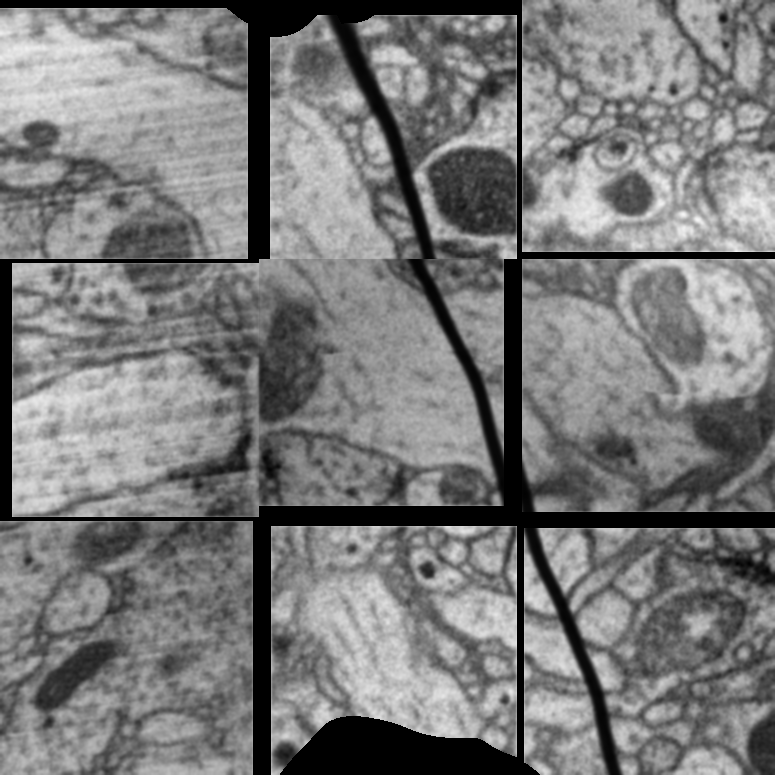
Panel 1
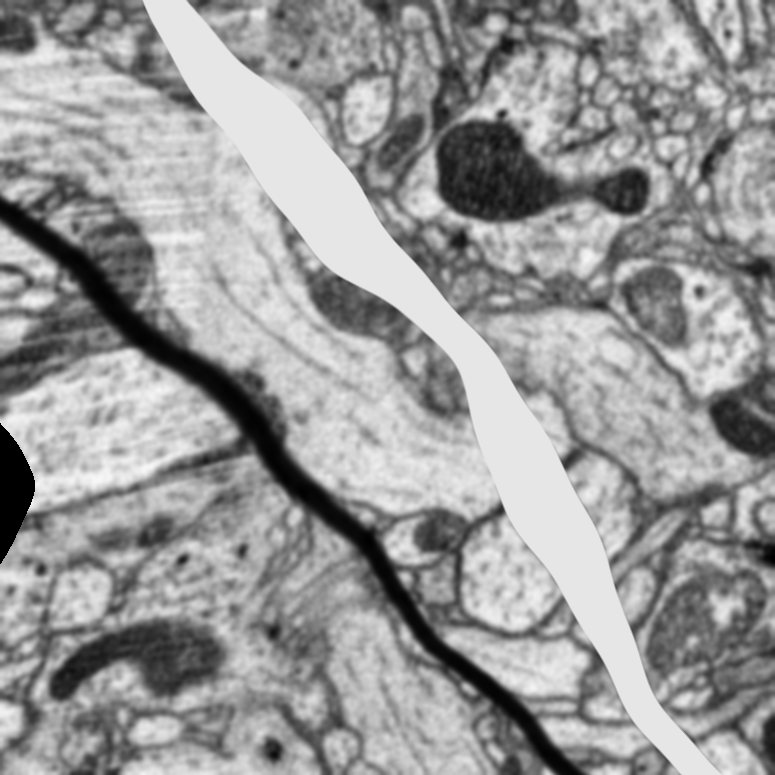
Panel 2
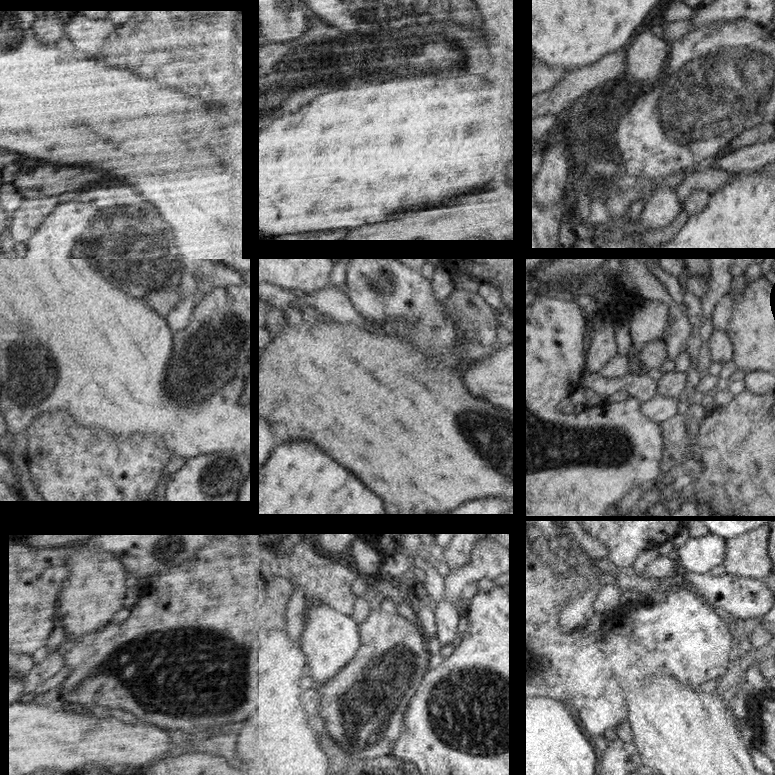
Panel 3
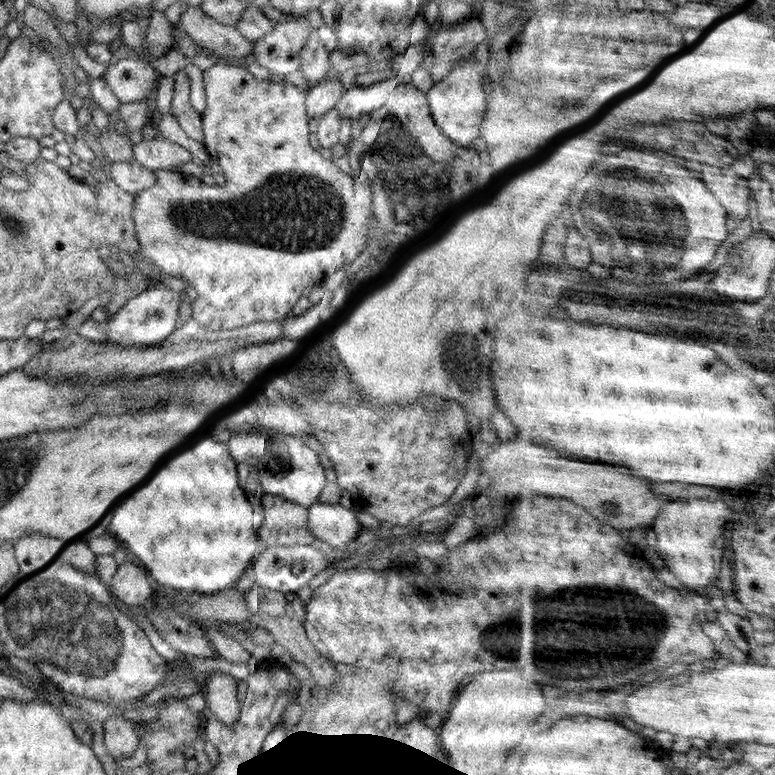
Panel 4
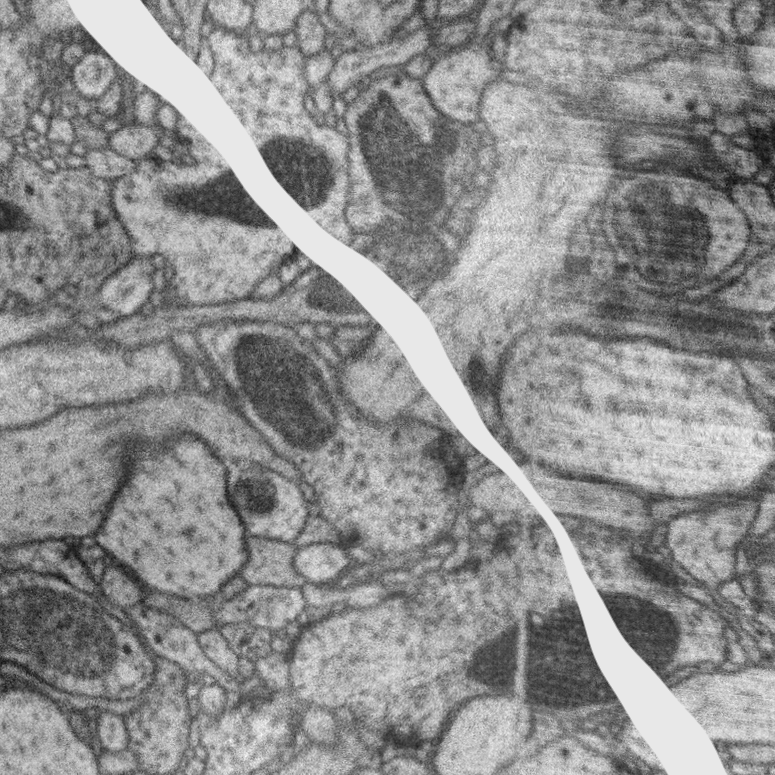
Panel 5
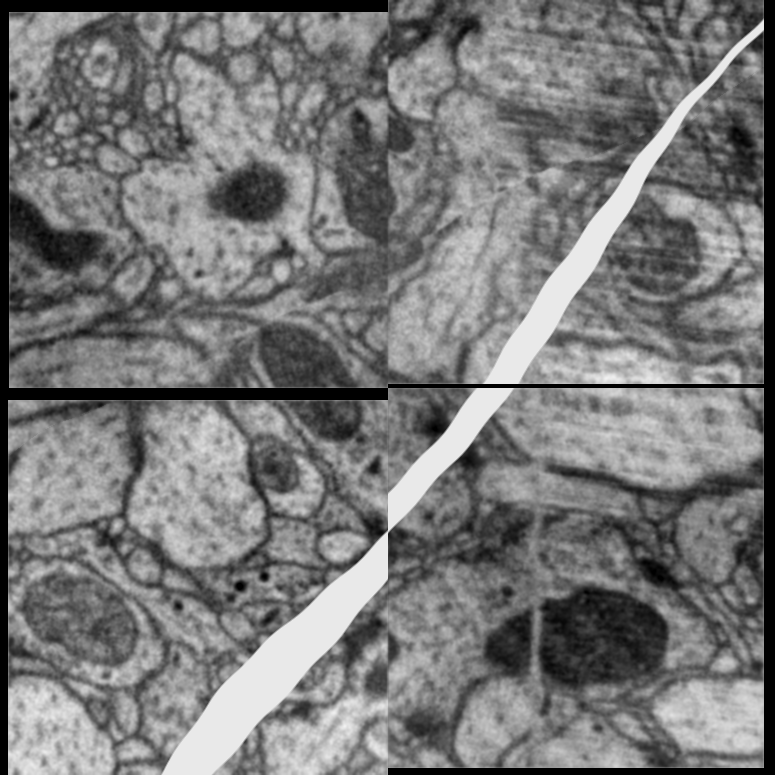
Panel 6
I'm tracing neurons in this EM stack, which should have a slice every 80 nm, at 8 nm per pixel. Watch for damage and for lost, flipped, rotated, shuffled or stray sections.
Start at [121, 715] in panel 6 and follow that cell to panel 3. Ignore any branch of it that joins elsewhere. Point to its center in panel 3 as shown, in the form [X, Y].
[662, 207]

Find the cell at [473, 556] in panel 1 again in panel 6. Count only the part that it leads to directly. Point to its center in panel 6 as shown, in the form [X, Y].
[292, 541]

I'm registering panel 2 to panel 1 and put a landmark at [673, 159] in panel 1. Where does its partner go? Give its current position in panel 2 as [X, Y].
[679, 154]

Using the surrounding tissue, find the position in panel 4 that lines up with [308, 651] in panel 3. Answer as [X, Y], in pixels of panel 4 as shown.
[475, 122]

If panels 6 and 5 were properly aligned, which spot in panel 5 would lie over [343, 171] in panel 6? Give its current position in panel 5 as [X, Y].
[371, 154]

